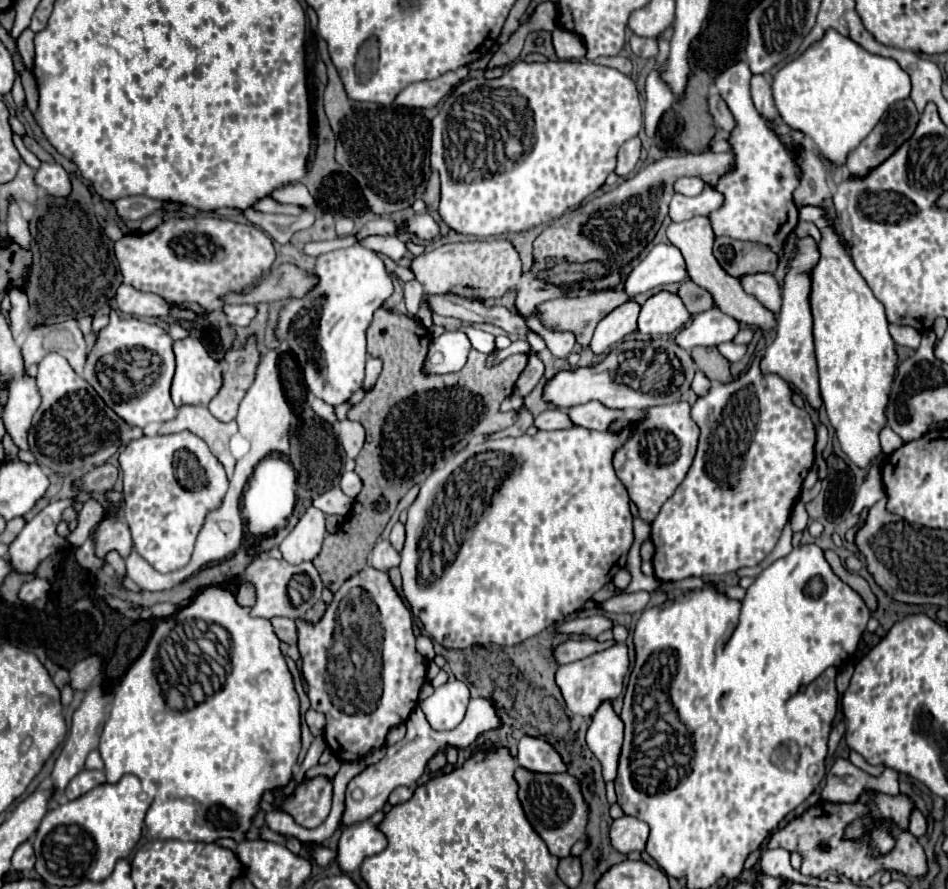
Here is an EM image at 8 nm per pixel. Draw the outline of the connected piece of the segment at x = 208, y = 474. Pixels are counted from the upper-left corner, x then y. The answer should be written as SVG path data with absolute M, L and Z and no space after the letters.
M179 432L169 436L143 436L127 444L119 456L119 468L123 474L123 494L125 494L125 522L131 528L133 544L139 556L143 556L157 572L167 574L181 570L189 564L193 554L193 544L203 528L207 512L213 512L223 502L227 494L229 480L223 464L211 454L209 446L191 432Z

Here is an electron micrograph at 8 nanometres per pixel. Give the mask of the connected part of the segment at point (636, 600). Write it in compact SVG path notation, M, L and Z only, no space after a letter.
M633 592L633 594L621 594L621 596L613 596L609 600L603 602L603 608L609 612L643 612L647 602L649 602L649 592Z

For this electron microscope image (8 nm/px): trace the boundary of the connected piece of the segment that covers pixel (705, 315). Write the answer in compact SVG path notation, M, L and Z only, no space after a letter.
M717 306L697 314L675 338L681 348L695 346L717 346L723 342L731 342L739 332L739 322L727 314L723 314Z

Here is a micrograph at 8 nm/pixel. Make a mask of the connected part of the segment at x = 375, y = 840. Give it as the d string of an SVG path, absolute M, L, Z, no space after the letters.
M365 820L343 830L337 848L337 862L343 872L353 872L367 856L373 856L385 848L387 836L375 824Z

